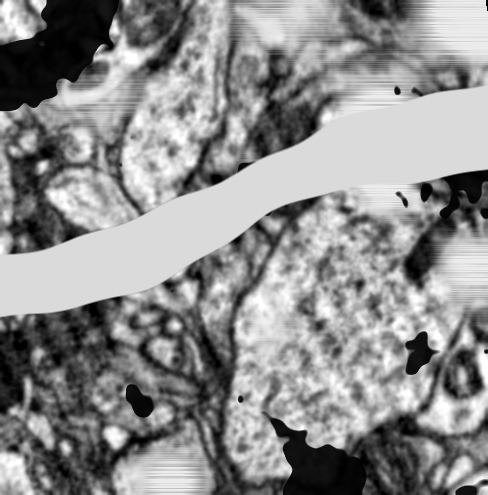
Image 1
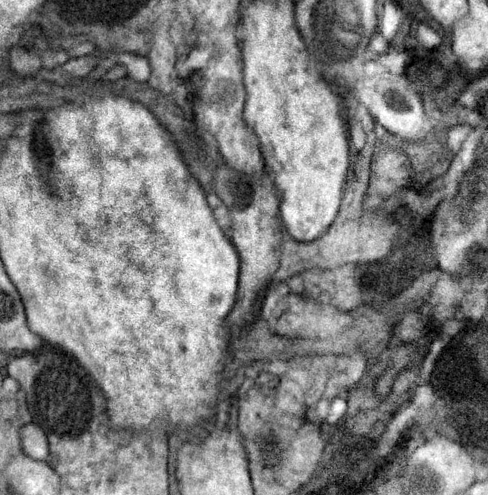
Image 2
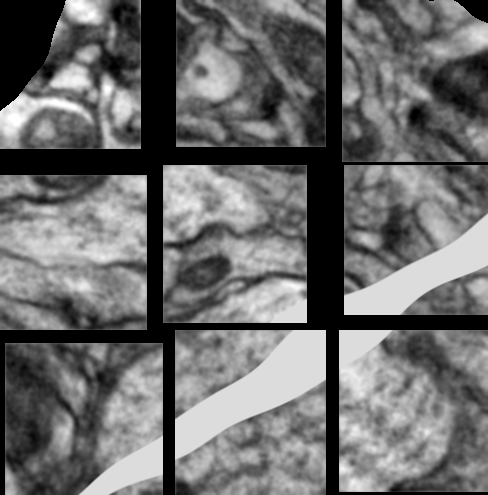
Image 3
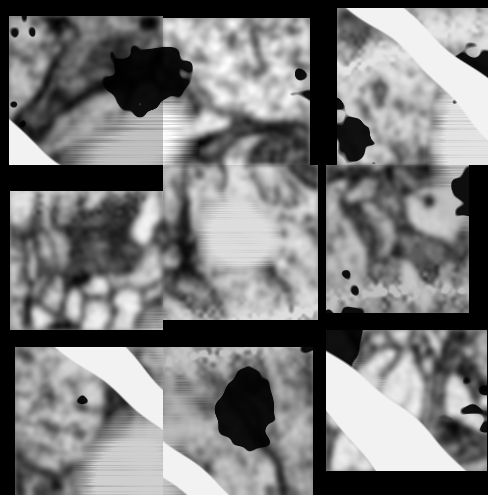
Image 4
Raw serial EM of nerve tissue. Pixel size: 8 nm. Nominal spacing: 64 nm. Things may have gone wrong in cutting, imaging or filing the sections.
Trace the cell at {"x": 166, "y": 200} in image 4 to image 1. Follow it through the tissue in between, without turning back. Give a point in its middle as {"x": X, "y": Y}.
{"x": 310, "y": 61}

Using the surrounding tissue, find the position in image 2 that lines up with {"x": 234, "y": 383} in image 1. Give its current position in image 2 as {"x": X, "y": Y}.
{"x": 224, "y": 336}

